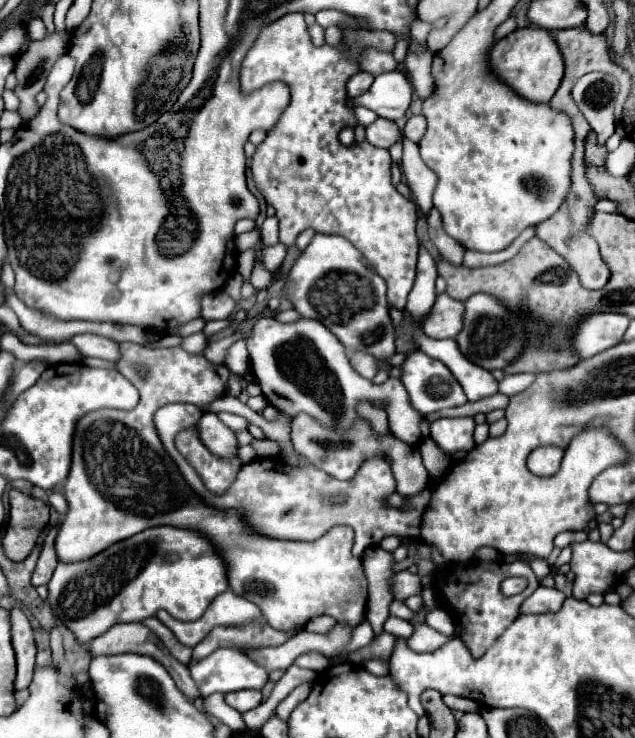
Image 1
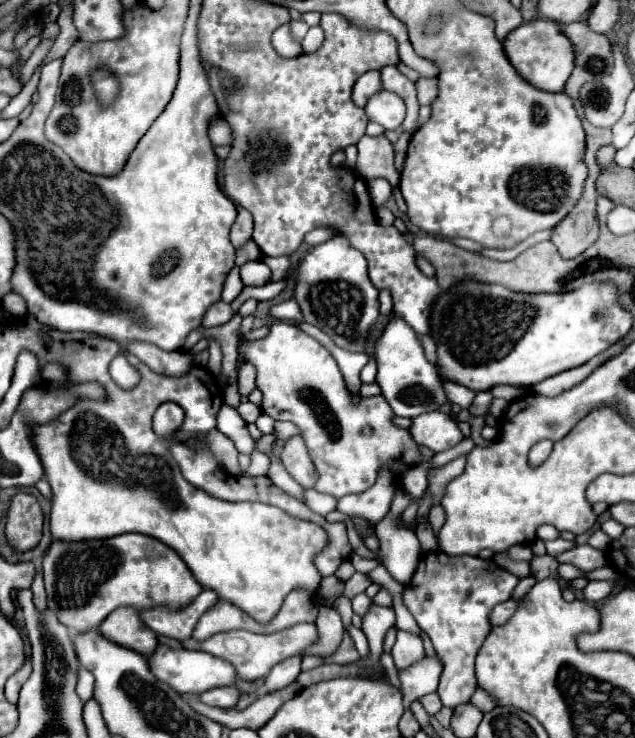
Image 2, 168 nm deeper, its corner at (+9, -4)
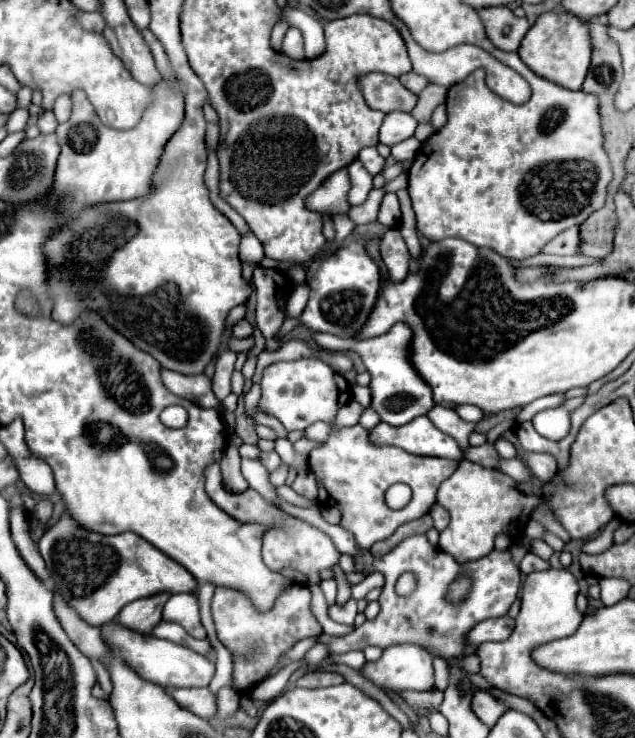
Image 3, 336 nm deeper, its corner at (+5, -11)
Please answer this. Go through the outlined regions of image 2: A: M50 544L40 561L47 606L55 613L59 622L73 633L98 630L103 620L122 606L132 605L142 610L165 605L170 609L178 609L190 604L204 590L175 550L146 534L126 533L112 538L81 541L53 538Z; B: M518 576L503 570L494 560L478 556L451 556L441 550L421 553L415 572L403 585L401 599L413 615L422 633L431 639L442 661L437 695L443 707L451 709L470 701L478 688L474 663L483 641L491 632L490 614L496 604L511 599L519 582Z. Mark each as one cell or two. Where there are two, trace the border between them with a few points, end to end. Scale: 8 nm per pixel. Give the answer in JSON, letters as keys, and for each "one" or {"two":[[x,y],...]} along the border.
{"A":"one","B":"one"}

